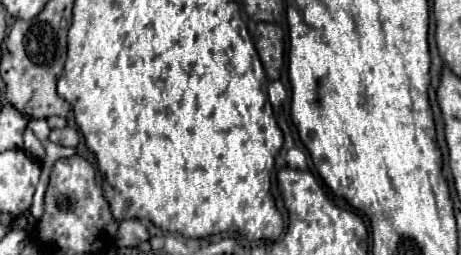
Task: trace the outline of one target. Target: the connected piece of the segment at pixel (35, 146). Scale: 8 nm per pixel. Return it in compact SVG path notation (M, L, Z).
M26 128L26 130L24 130L24 150L26 150L34 160L38 160L40 164L44 164L46 150L44 150L42 142L32 134L32 130L30 130L30 128Z

